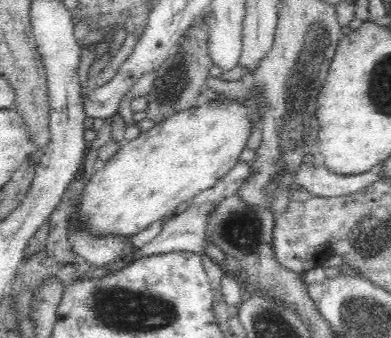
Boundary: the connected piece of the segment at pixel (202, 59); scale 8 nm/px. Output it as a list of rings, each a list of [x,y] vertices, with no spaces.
[[[200,19],[197,24],[188,28],[188,31],[180,38],[178,49],[172,53],[167,62],[163,63],[156,71],[156,80],[146,94],[147,108],[145,109],[145,118],[152,120],[154,124],[159,124],[165,118],[172,114],[189,110],[199,104],[202,99],[202,88],[205,78],[208,76],[208,69],[212,66],[210,62],[208,46],[207,23]]]

